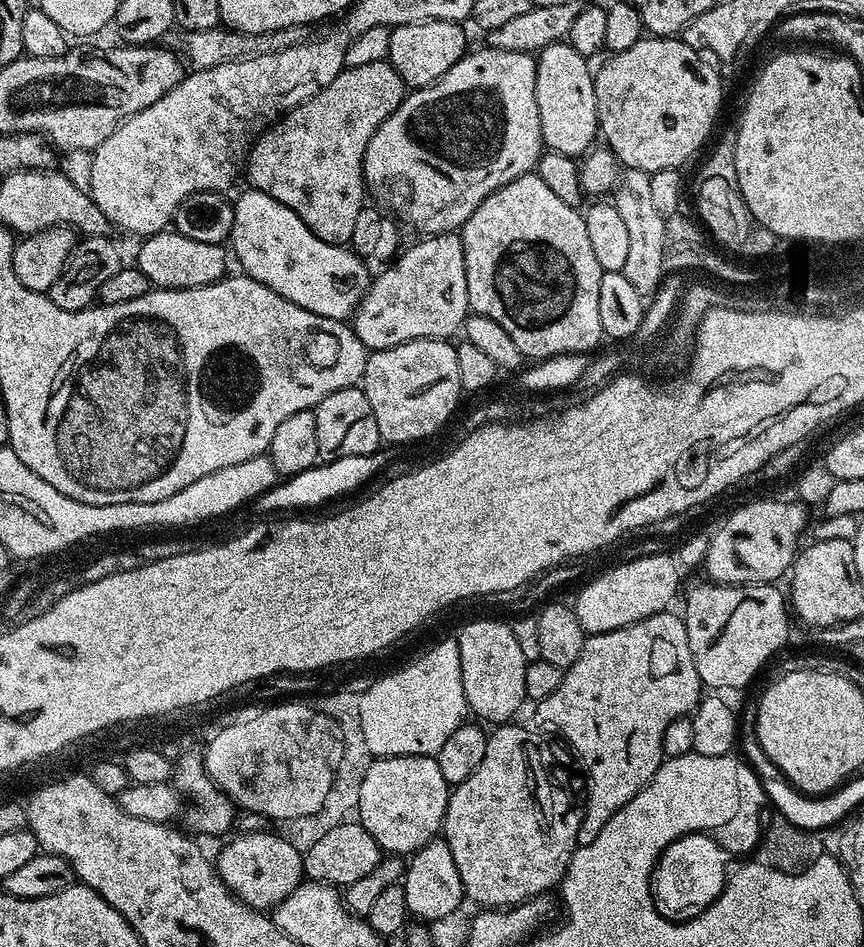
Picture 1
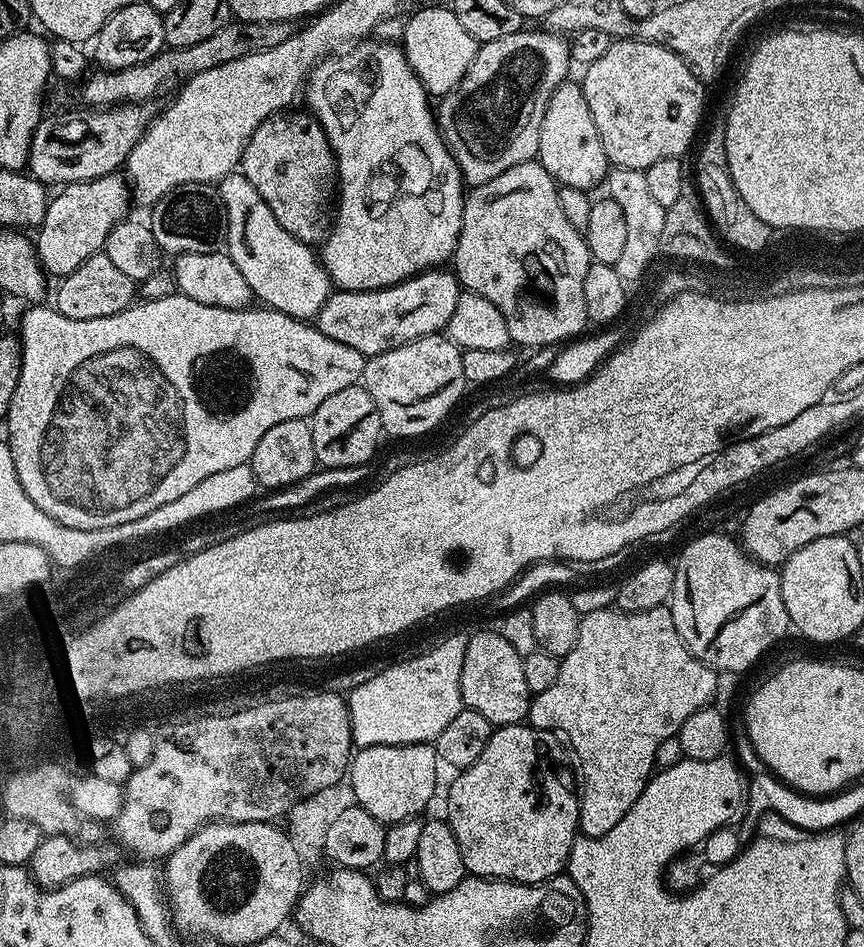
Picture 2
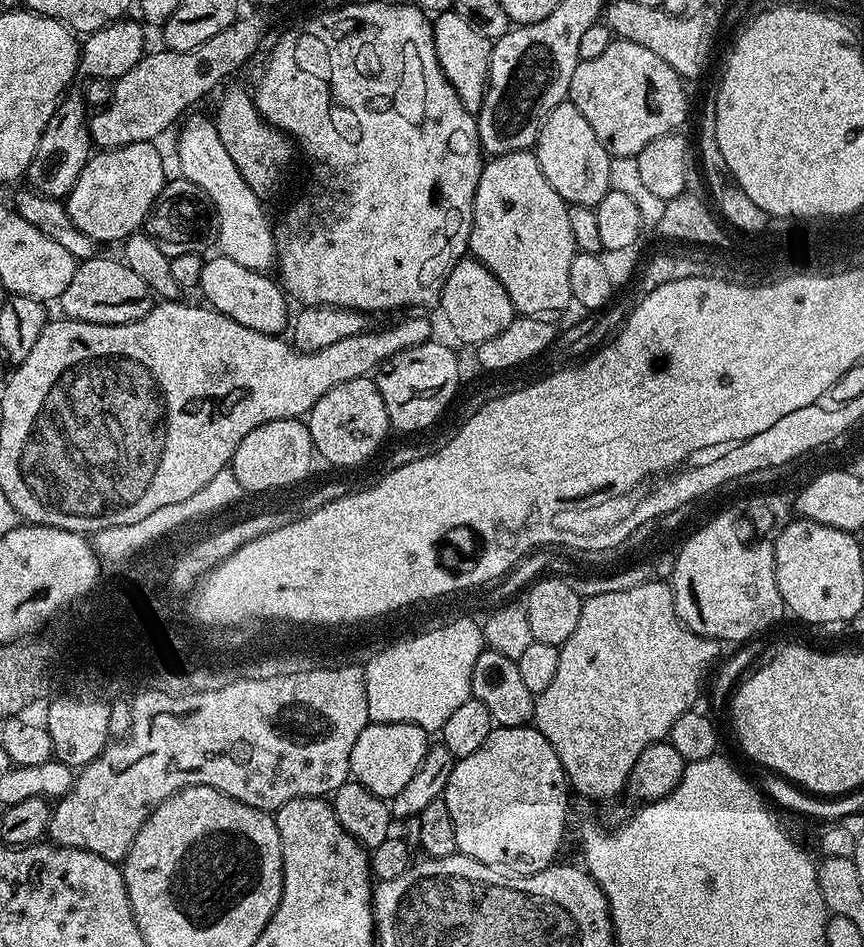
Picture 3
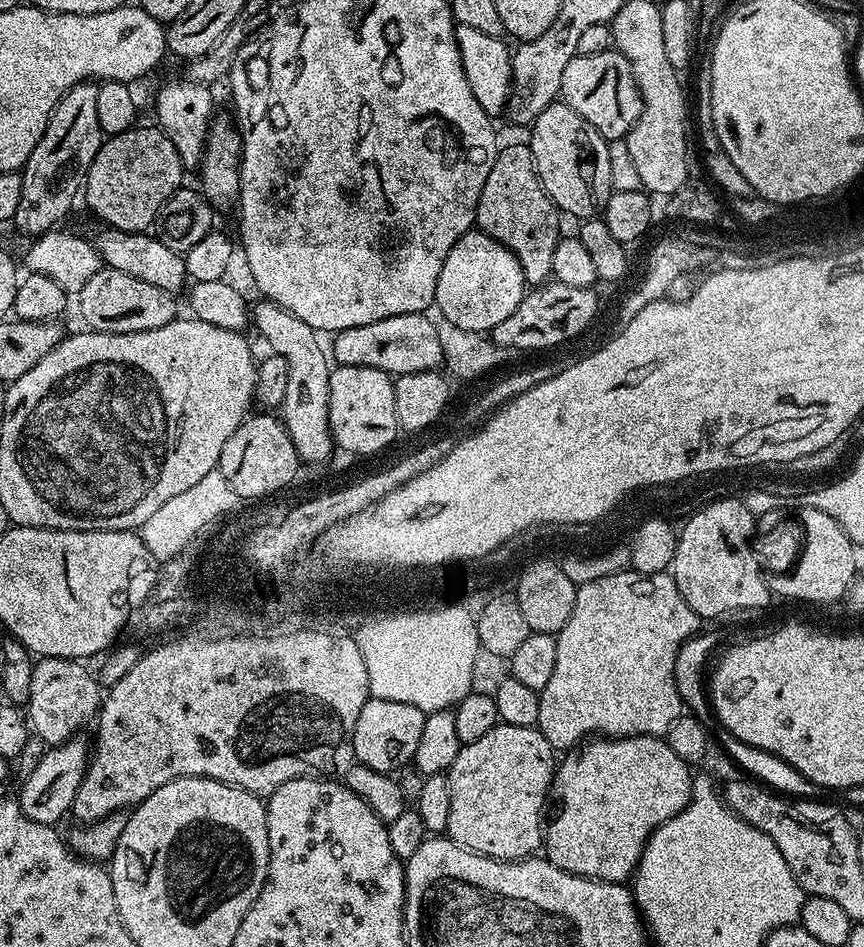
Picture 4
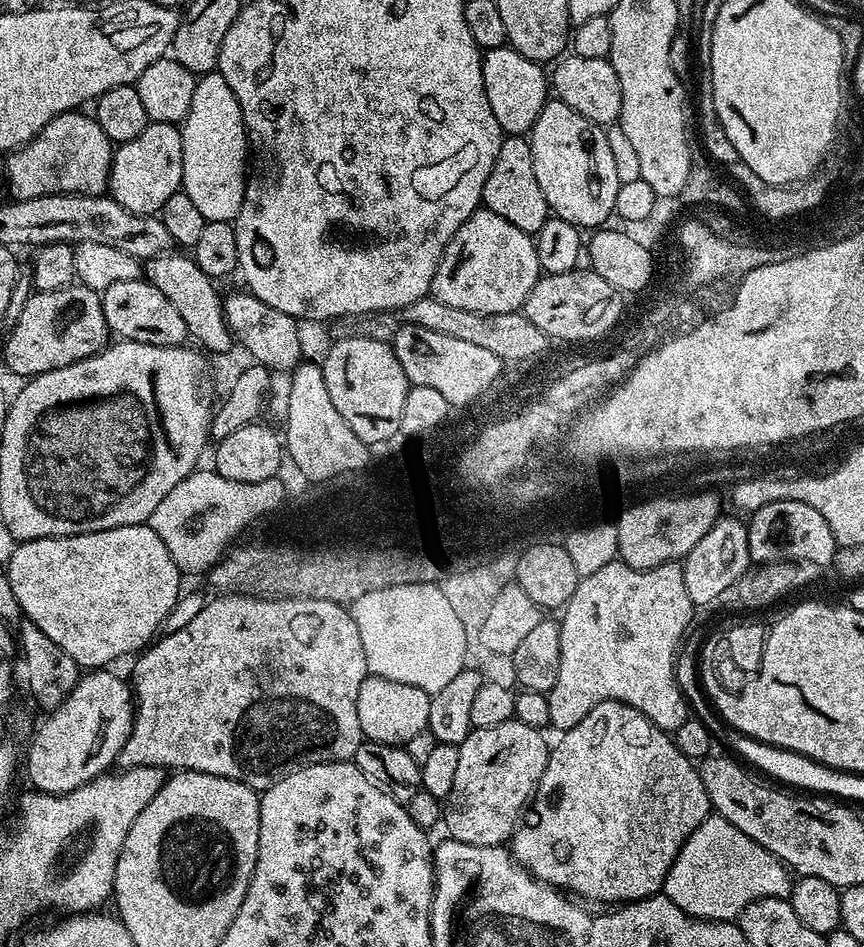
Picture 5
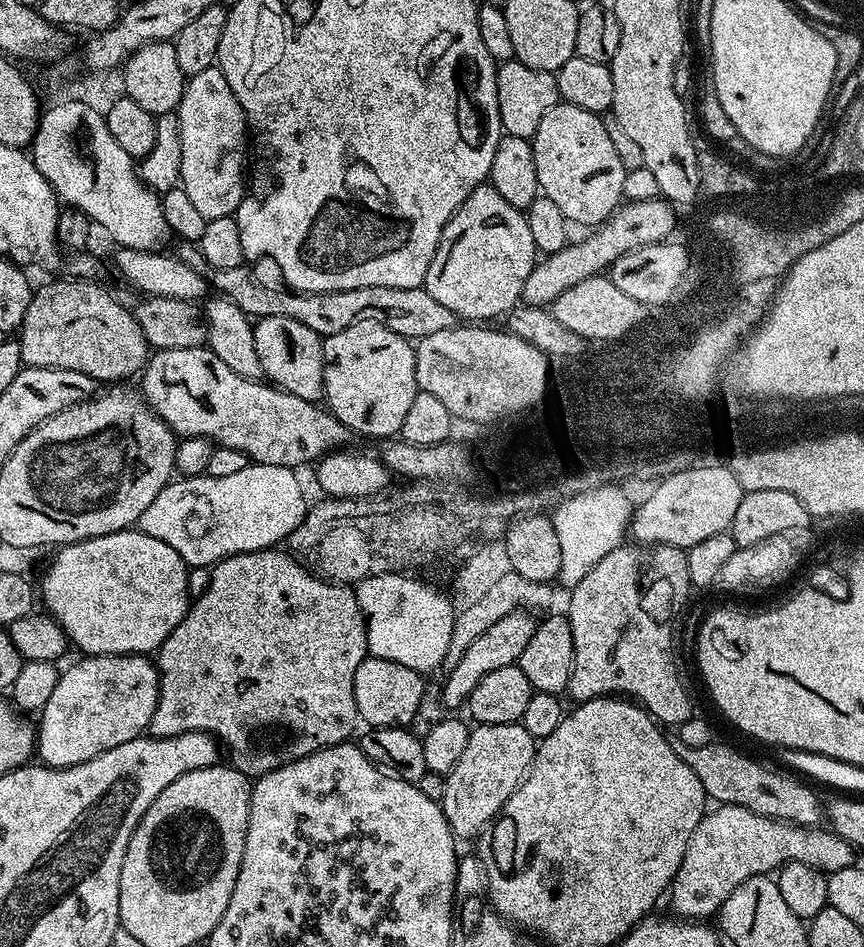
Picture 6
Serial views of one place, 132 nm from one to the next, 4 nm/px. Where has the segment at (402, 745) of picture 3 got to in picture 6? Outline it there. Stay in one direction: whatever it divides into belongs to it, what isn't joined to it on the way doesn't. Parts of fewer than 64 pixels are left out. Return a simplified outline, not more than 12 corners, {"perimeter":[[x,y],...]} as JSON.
{"perimeter":[[371,654],[354,670],[356,714],[408,726],[425,677]]}

